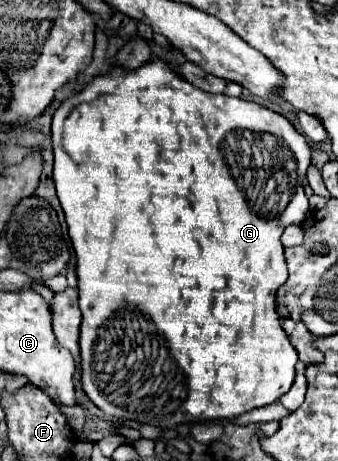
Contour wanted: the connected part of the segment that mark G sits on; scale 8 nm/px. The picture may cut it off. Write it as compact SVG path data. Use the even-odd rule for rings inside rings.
M147 62L135 72L125 72L123 68L113 68L105 76L97 76L83 92L65 100L53 116L53 150L55 150L55 188L65 212L69 226L69 238L77 258L77 288L79 288L79 308L83 312L81 322L81 388L89 400L101 408L107 416L135 420L139 424L151 424L157 428L173 428L179 424L205 422L205 420L233 420L243 412L277 402L285 392L289 392L295 378L297 352L287 340L281 328L281 318L275 310L275 292L287 282L287 266L283 260L281 234L285 226L299 224L309 212L309 200L303 194L303 178L311 164L311 146L301 132L281 114L259 106L255 102L245 102L241 98L231 98L225 94L205 94L199 88L191 88L185 80L179 80L175 72L163 62ZM231 130L261 130L281 138L293 152L297 162L295 180L287 178L285 202L279 198L279 208L271 210L271 216L263 216L269 210L253 210L245 194L237 188L233 176L229 174L219 144L223 136Z

